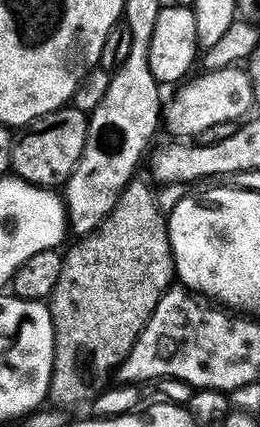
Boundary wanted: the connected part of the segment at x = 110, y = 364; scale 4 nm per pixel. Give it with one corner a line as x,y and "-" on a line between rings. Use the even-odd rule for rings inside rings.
131,182
126,185
125,192
122,193
122,197
118,199
118,204
116,207
112,210
112,214
107,217
105,221
97,229
95,229
94,232
90,233
89,235
86,235
84,237
81,237
77,241
78,245
75,246
74,249
71,250
70,253
65,253
64,259
62,261
62,273
60,274
60,278
56,282
56,288
54,292
51,294
49,301
48,301
48,307
50,309
50,313
52,314
52,322
54,323
54,369
52,370
52,378
50,379
50,395
49,399
53,401
55,405
59,409
62,410
70,410
70,407
73,406
73,404
82,404
85,405
87,401
91,399
92,393
95,391
94,383
97,382
97,380
102,380
105,378
106,375
117,373
118,367
125,362
125,360
128,358
128,354
132,350
132,346
138,341
138,335
141,334
141,332
144,330
144,326
149,322
149,320
152,318
152,314
156,310
156,306
160,302
160,298
168,291
168,289
171,287
172,281
175,279
176,273
174,271
174,255
172,254
172,250
170,249
170,229
168,227
168,220
167,217
164,215
164,212
161,212
160,209
157,208
156,205
154,205
154,196
152,193
150,193
150,188
146,184
138,184
139,182

